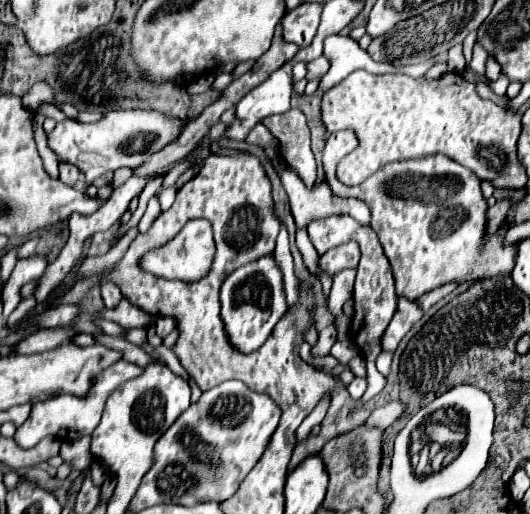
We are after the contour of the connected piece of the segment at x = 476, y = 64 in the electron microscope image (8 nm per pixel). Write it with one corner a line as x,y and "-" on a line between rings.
475,43
475,49
473,49
473,59
471,59
469,67
471,67
475,73
485,75
485,61
487,61
487,51
485,51
479,43

